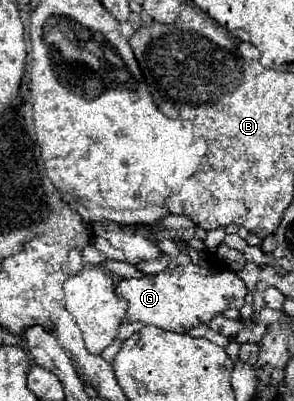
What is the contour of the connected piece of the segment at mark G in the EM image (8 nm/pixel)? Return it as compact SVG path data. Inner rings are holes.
M196 264L178 266L154 276L126 278L116 286L116 294L128 302L128 312L118 336L122 338L122 334L138 332L148 324L172 332L188 332L198 324L208 324L216 314L222 314L230 306L240 308L246 292L248 290L236 272L210 270Z

